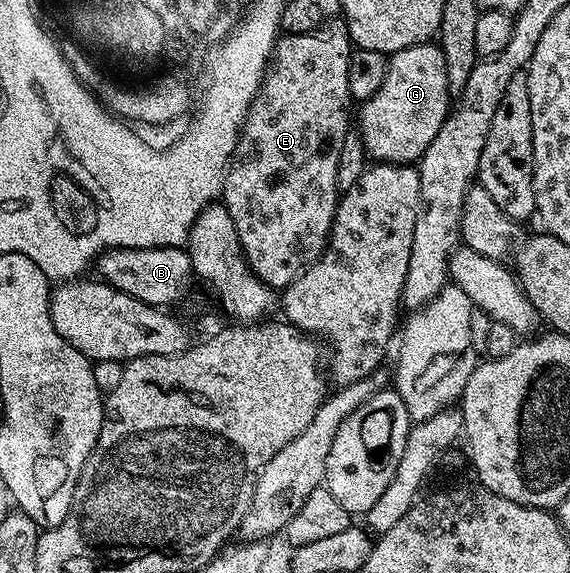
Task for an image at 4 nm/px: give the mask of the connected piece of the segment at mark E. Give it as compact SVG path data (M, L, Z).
M339 17L331 19L318 31L306 31L300 35L280 34L276 38L263 82L239 129L239 140L235 152L231 154L233 175L235 171L233 214L237 237L255 276L272 289L288 287L318 259L331 238L335 205L341 194L339 158L347 143L347 122L353 119L348 75L352 50L346 22Z

